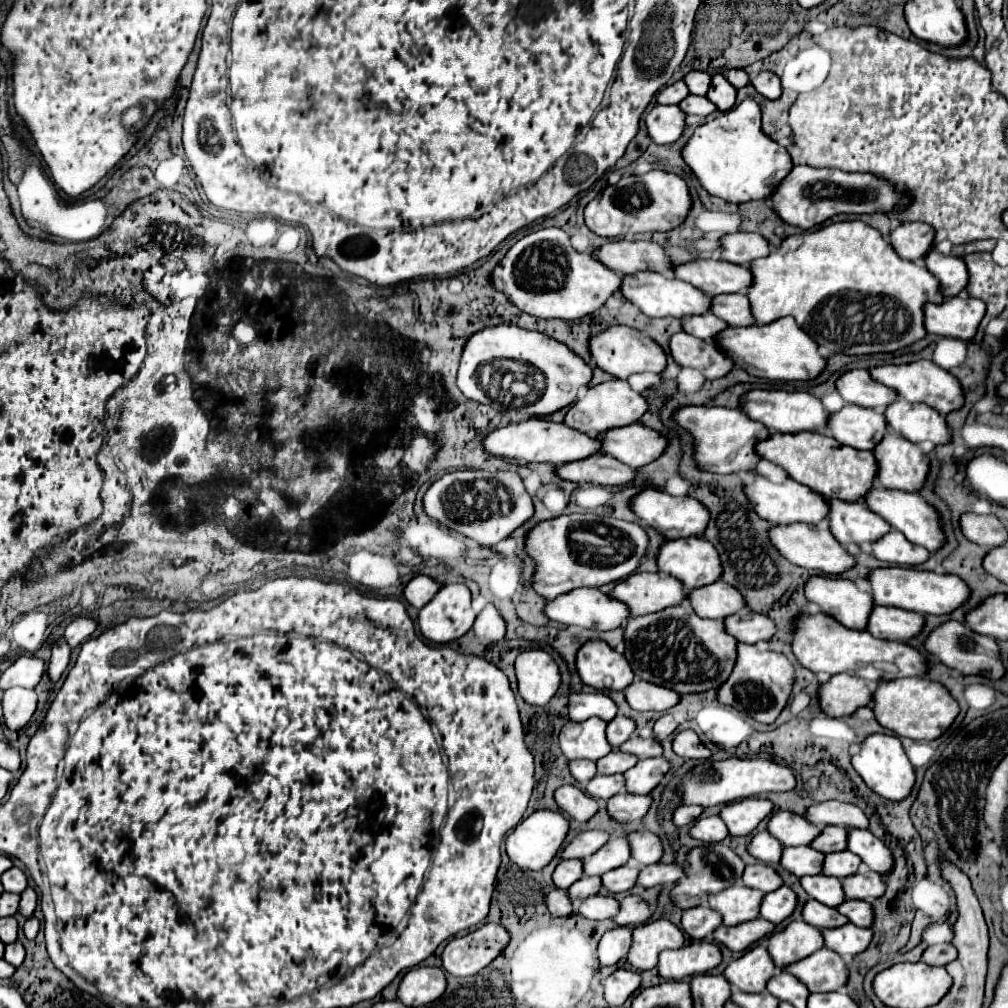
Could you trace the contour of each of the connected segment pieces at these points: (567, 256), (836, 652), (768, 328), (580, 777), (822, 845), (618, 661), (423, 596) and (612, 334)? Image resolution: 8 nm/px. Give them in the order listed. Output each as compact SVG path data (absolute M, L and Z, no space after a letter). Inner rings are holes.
M548 227L528 233L516 241L504 259L492 269L490 283L504 293L520 311L544 319L580 319L600 309L606 299L618 291L620 277L606 269L588 253L578 253L562 229Z
M800 613L792 621L792 653L798 659L798 663L812 673L848 673L862 677L866 681L880 681L880 679L898 679L898 677L914 677L926 673L924 657L900 641L886 641L876 639L868 631L856 631L846 629L840 621L834 621L834 617L826 613ZM884 665L896 665L896 667L882 667Z
M782 317L770 325L726 327L716 335L716 343L736 357L738 365L754 377L770 381L808 381L814 379L826 365L826 359L818 355L818 345L796 325L792 317Z
M578 759L578 761L570 761L568 763L570 773L576 781L580 781L582 785L586 785L594 775L596 775L596 763L588 761L588 759Z
M826 825L822 833L810 843L810 847L818 849L820 853L834 853L846 849L846 829L838 825Z
M600 639L586 641L576 651L576 671L582 683L594 689L622 691L634 679L626 657Z
M416 575L406 587L404 587L404 597L406 601L416 607L416 609L422 609L422 605L426 605L440 589L442 585L436 583L434 579L426 577L426 575Z
M614 325L614 327L608 327L602 333L590 337L588 347L590 347L590 355L596 361L596 365L602 371L612 373L618 379L626 379L628 375L642 373L642 371L660 373L666 367L666 355L660 349L660 345L656 345L648 335L640 333L638 329L632 329L626 325Z

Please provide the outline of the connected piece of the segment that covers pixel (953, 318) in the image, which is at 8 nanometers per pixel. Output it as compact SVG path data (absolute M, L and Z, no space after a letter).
M950 297L940 305L924 305L924 327L928 333L968 341L974 337L980 319L984 317L984 303L974 297Z

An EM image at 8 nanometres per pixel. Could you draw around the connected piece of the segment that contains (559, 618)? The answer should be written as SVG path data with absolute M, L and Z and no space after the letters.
M574 589L570 593L558 595L554 601L546 601L542 611L546 617L550 617L550 621L562 625L580 625L584 629L596 629L596 631L616 629L624 619L628 619L628 607L620 601L610 599L600 589Z

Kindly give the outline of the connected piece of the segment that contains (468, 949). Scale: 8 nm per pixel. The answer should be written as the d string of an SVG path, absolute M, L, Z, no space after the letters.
M486 923L468 935L454 937L442 951L442 969L454 977L476 975L508 945L510 935L498 923Z

